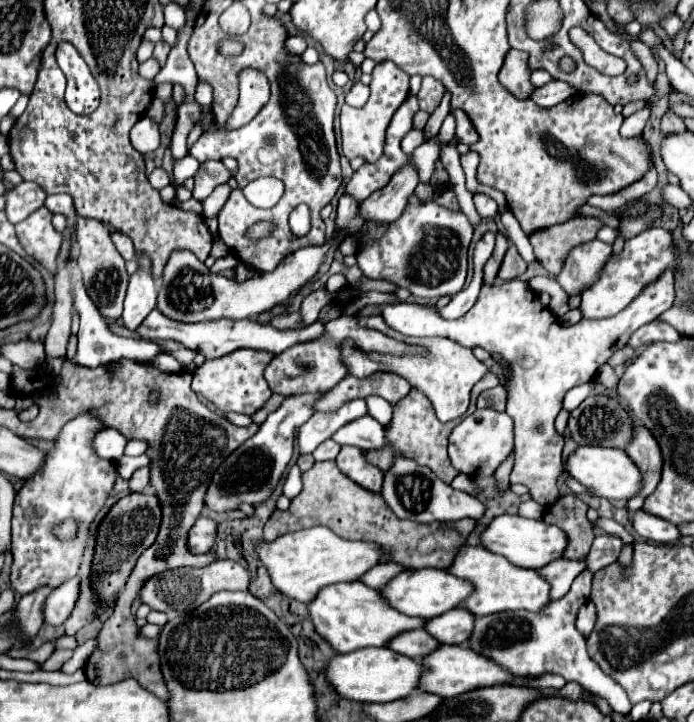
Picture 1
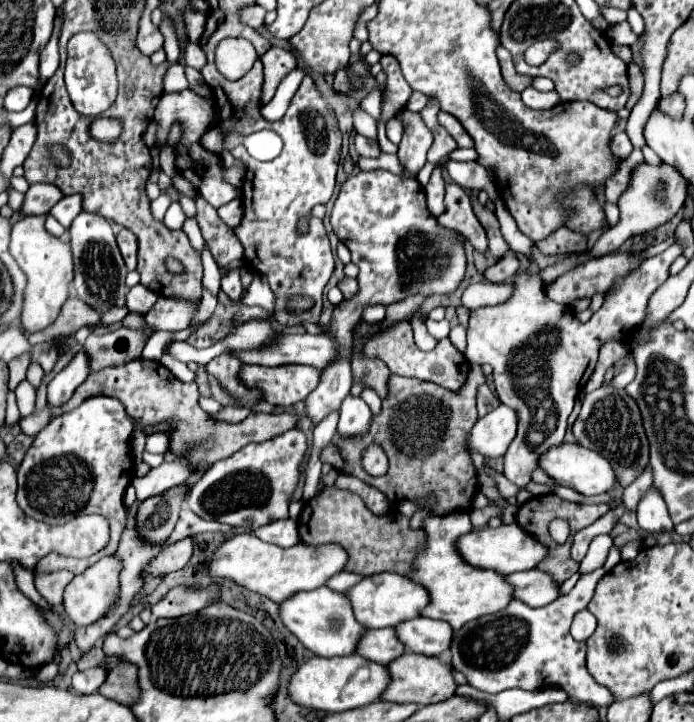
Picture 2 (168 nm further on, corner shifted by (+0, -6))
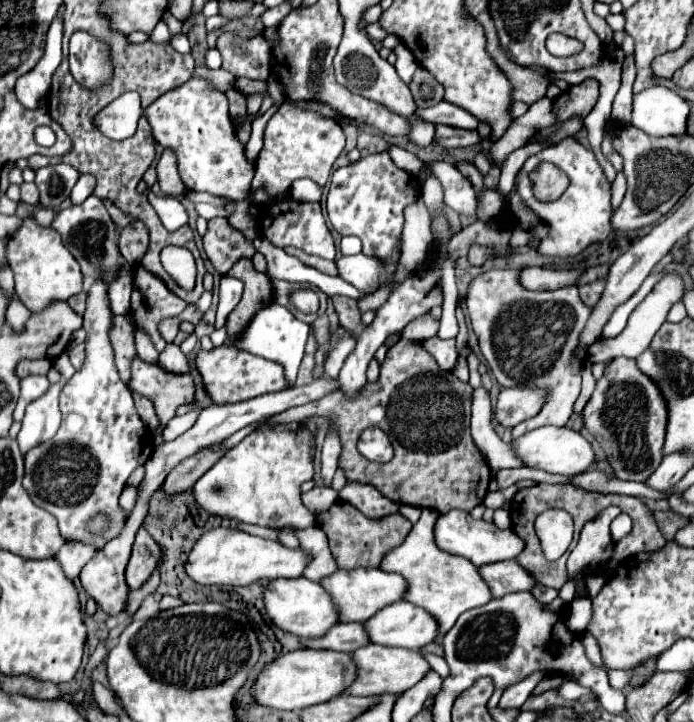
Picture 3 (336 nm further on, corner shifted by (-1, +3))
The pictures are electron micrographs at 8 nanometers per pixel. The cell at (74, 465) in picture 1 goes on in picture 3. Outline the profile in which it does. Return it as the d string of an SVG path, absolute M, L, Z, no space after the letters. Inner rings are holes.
M93 282L83 316L83 328L87 332L85 366L63 386L61 428L53 440L43 442L25 454L23 476L23 488L29 498L57 518L63 540L87 544L91 538L97 550L101 550L123 530L127 512L119 506L119 496L131 472L139 464L147 462L153 452L153 438L133 406L131 390L119 378L115 368L113 348L107 334L109 326L111 312L107 302L107 282ZM93 514L109 514L113 524L109 532L97 538L85 530L85 522Z

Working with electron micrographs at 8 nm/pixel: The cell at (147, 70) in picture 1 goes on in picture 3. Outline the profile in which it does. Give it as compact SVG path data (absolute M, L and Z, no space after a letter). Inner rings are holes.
M159 22L155 28L153 28L153 34L149 36L153 44L169 44L169 38L171 38L171 32L167 28L165 22Z

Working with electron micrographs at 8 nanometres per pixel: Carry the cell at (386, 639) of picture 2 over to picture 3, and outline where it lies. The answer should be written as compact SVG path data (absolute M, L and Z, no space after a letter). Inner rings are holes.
M341 622L341 624L333 626L333 630L329 630L329 634L325 634L325 638L319 638L317 642L305 642L305 644L307 644L307 648L345 650L345 652L353 654L361 646L371 644L371 640L369 640L367 630L363 628L363 624Z

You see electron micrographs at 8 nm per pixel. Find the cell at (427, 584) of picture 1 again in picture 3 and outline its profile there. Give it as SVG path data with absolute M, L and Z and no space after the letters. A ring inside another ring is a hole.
M357 568L357 570L337 570L329 578L323 578L323 588L329 590L343 622L367 622L381 608L401 600L407 592L407 580L399 574L385 572L381 568Z

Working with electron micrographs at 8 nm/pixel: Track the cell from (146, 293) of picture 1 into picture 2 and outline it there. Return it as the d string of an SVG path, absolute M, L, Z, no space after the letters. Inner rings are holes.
M138 283L138 285L134 285L130 289L128 299L126 299L126 305L128 305L130 311L136 311L136 313L146 315L154 307L156 299L158 299L158 295L154 291L148 291L148 287L144 287L144 285Z

